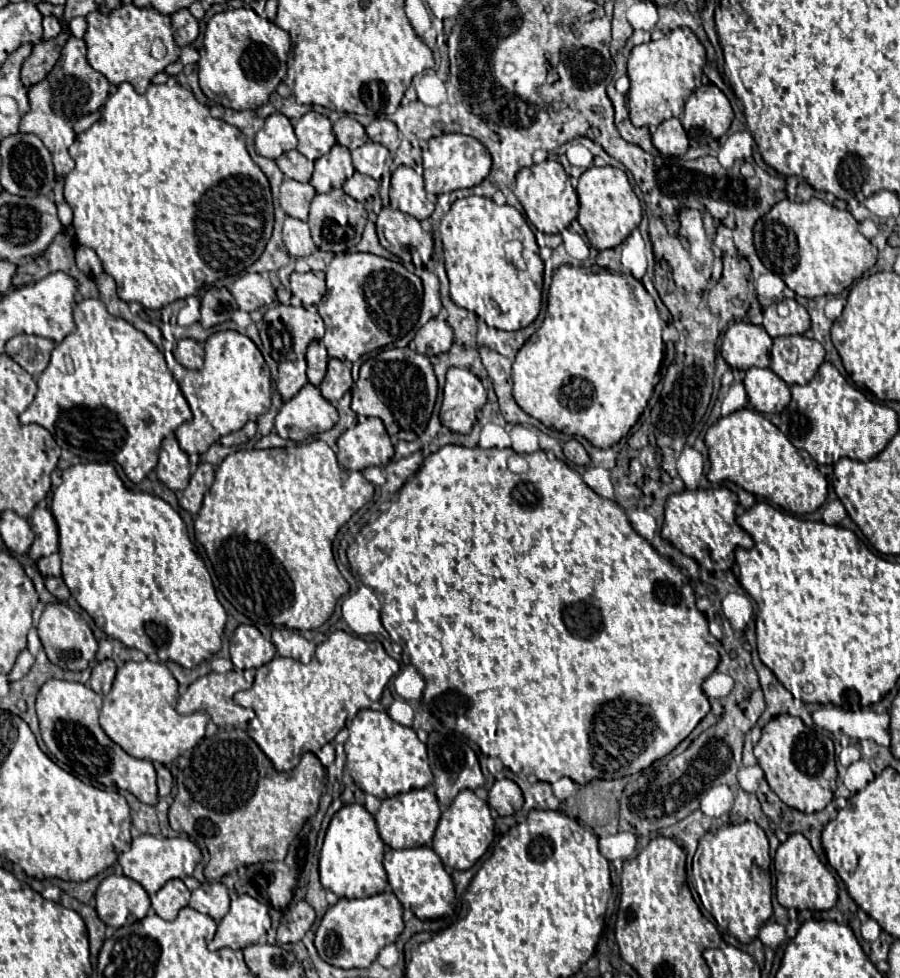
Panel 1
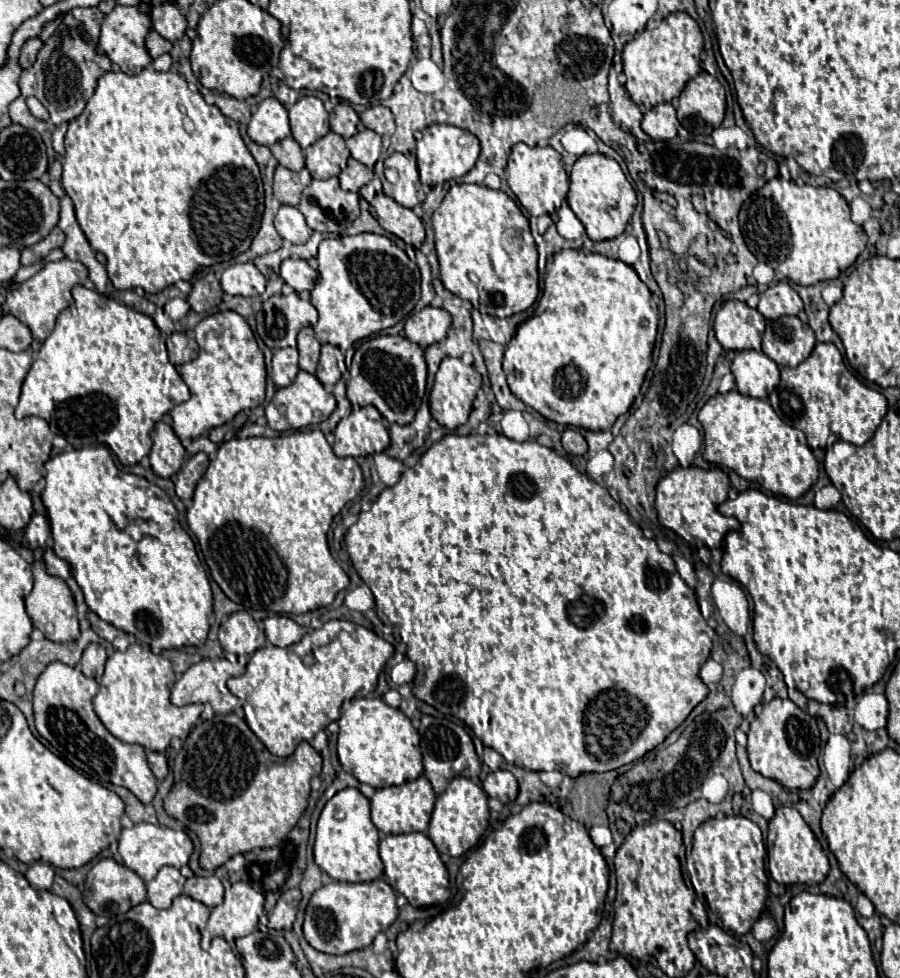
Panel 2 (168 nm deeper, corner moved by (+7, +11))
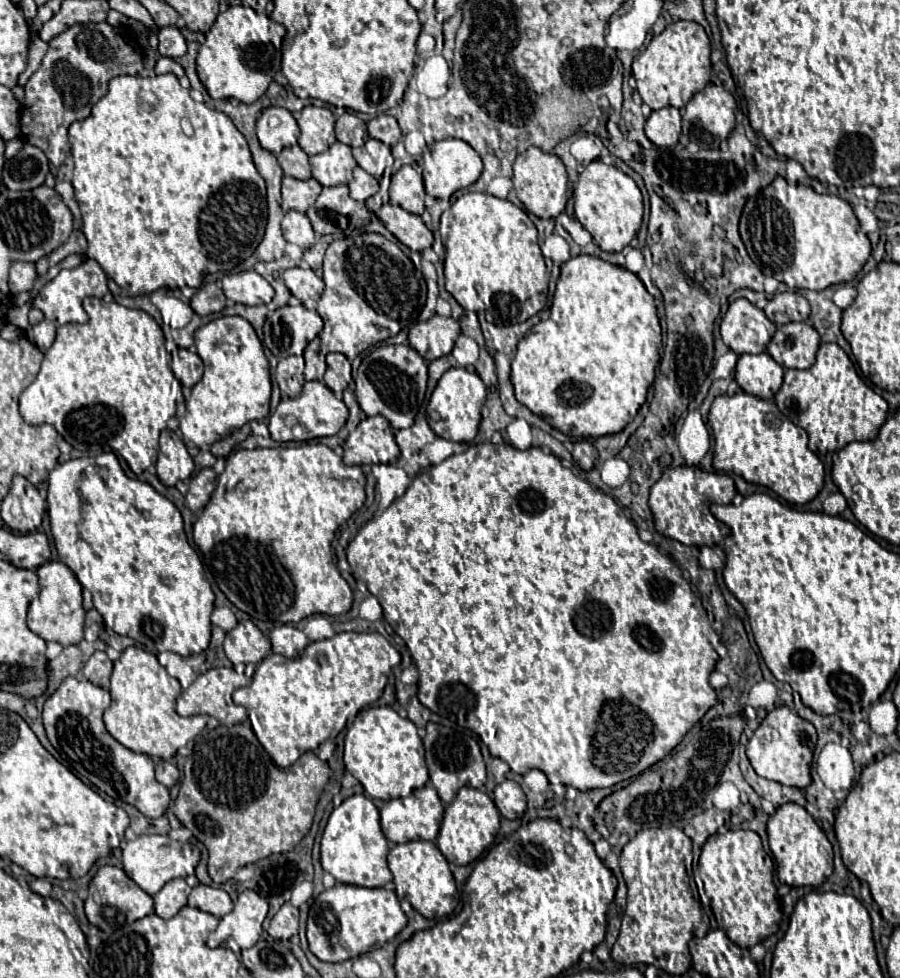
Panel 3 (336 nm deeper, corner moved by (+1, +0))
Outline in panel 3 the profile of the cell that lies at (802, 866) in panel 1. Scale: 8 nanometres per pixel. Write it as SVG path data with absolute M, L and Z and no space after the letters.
M784 803L768 817L768 845L776 861L778 879L790 887L818 887L832 875L832 845L818 823L798 803Z

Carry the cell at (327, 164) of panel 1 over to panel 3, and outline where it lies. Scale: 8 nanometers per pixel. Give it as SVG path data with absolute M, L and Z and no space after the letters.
M336 141L324 153L310 157L310 165L312 165L312 177L320 181L320 185L324 187L332 187L350 183L356 161L352 157L352 148Z

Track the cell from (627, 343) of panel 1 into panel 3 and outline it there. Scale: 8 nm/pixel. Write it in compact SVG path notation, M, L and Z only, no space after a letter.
M578 255L562 263L550 307L550 317L530 329L518 343L511 362L516 399L554 429L572 437L602 437L620 433L644 405L660 362L662 330L654 297L632 271L592 255Z

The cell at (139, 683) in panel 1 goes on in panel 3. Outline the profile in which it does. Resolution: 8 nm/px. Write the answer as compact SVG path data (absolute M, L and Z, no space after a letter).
M126 647L120 659L114 661L110 685L112 705L104 713L104 725L108 733L130 751L160 759L174 757L178 749L200 734L208 721L206 715L180 717L176 713L176 699L180 691L182 687L178 679L166 673L154 653L148 653L140 647Z

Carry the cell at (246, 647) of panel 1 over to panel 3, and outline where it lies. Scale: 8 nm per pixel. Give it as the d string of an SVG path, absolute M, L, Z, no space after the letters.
M240 621L232 631L226 633L224 651L234 665L256 665L270 653L270 639L252 621Z

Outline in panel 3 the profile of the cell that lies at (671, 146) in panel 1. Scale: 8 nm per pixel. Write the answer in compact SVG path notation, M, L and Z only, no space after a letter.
M676 107L652 111L646 119L646 137L658 147L674 147L680 135L680 113Z

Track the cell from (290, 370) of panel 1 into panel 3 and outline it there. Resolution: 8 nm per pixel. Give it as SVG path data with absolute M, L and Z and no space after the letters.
M286 357L278 361L276 381L284 397L296 397L304 385L304 359L302 357Z

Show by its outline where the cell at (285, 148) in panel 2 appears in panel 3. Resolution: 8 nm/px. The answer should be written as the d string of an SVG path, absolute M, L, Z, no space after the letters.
M300 145L286 147L278 155L278 163L284 171L284 175L290 175L294 179L310 179L310 165L308 165L308 155L300 149Z

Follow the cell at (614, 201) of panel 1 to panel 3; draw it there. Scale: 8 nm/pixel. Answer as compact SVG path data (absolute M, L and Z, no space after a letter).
M592 161L574 185L574 217L584 229L590 231L594 243L602 251L622 251L638 233L642 225L644 203L642 193L632 177L618 171L614 165Z

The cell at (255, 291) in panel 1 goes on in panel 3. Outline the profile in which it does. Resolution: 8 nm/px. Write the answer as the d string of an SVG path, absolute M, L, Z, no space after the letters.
M256 271L224 275L222 291L228 299L242 305L268 305L274 297L272 285Z

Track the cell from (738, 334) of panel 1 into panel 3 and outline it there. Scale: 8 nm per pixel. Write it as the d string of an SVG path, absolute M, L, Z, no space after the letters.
M740 297L736 301L730 303L724 319L722 319L722 325L720 325L720 331L722 331L722 339L724 343L738 355L742 353L762 353L766 351L764 345L758 345L758 337L752 329L746 327L746 323L750 319L756 319L760 323L766 325L768 333L774 335L774 329L776 325L764 315L762 309L758 309L756 305L752 305L748 299Z

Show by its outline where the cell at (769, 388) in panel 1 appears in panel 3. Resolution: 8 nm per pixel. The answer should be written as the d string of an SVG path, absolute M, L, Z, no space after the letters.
M744 353L738 357L734 379L746 393L770 401L780 389L782 377L784 369L768 353L758 355Z

